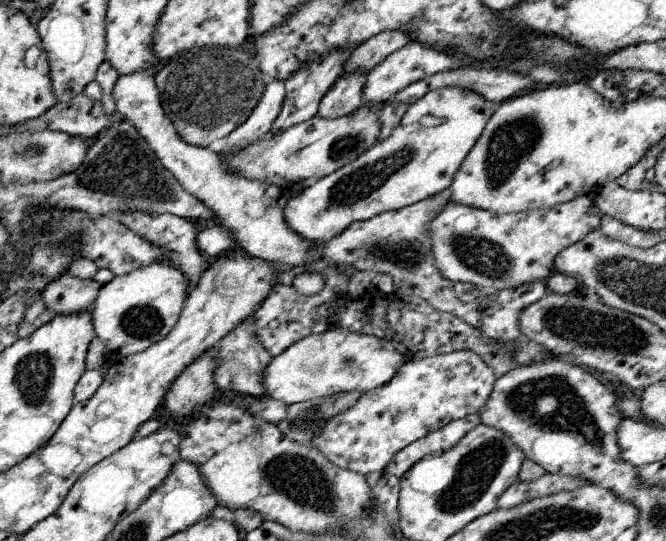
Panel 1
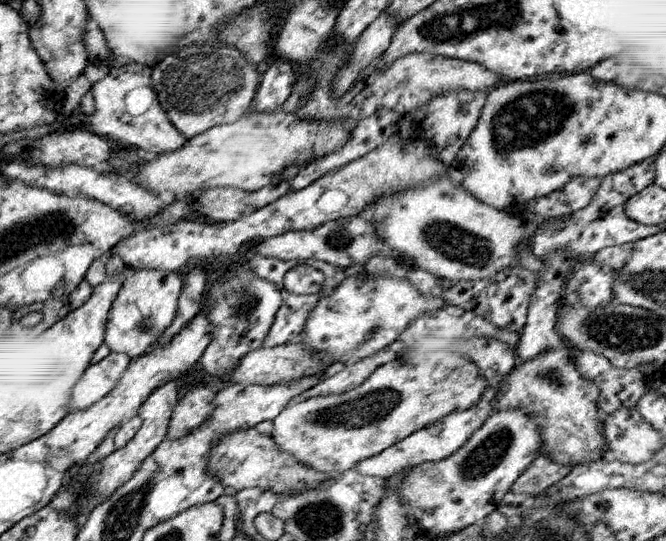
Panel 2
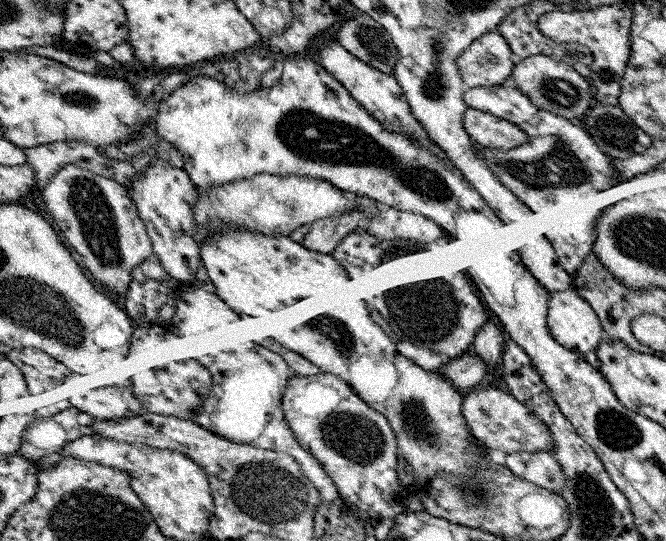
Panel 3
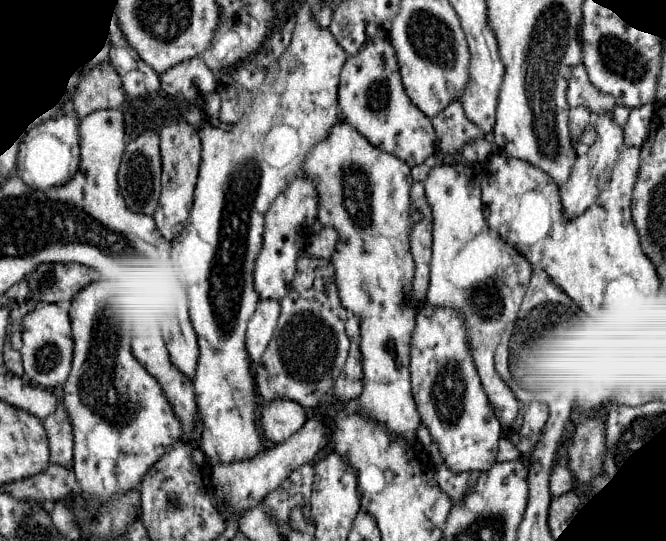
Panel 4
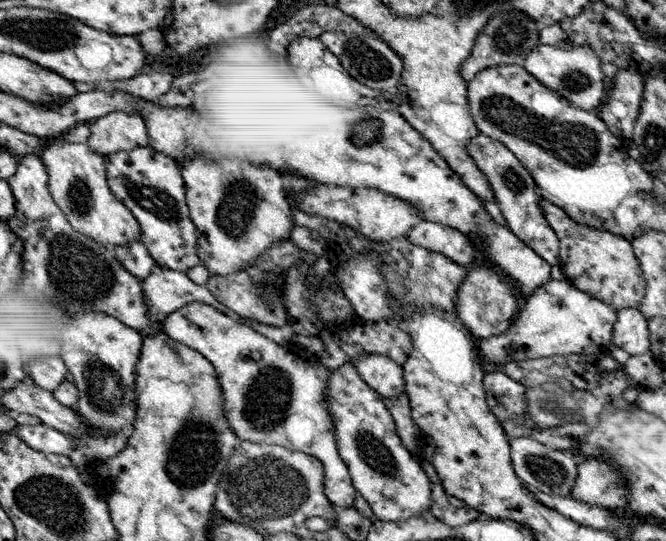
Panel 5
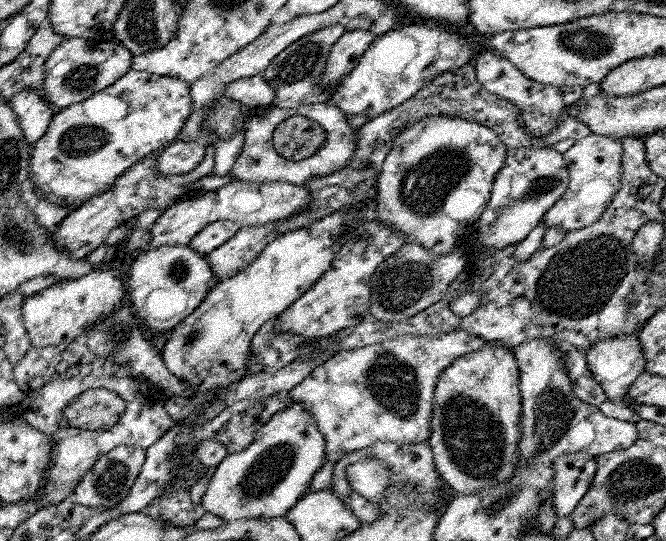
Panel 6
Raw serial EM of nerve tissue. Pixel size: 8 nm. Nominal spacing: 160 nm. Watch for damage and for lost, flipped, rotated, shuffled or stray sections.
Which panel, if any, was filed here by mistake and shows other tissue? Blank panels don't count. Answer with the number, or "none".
none

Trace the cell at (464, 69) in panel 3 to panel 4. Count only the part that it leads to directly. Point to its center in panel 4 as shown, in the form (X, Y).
(51, 284)

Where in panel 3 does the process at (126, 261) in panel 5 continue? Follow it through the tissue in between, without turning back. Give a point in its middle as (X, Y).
(152, 286)

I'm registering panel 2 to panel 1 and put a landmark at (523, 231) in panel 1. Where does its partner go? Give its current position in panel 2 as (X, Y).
(521, 232)

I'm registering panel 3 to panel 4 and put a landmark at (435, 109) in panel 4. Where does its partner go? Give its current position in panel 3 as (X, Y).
(139, 252)

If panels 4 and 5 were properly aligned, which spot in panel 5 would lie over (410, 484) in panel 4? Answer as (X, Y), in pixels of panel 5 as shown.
(453, 461)

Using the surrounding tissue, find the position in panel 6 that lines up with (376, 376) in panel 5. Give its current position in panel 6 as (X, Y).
(283, 368)

